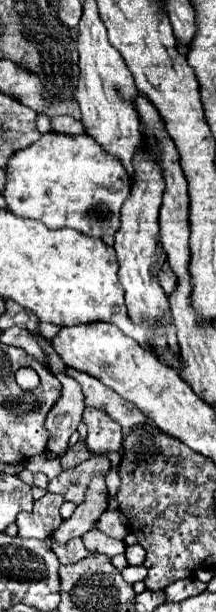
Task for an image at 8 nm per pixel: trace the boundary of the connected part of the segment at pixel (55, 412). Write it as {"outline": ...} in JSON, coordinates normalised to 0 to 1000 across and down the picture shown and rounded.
{"outline":[[[194,554],[185,560],[204,574],[231,577],[231,606],[287,626],[287,649],[213,681],[213,701],[231,704],[231,724],[213,734],[241,743],[296,743],[315,734],[324,711],[352,704],[361,691],[380,688],[380,675],[389,675],[380,639],[361,626],[343,626],[343,619],[306,619],[287,613],[287,590],[269,587],[269,580],[250,580],[250,570],[231,567],[231,560],[213,554]]]}

